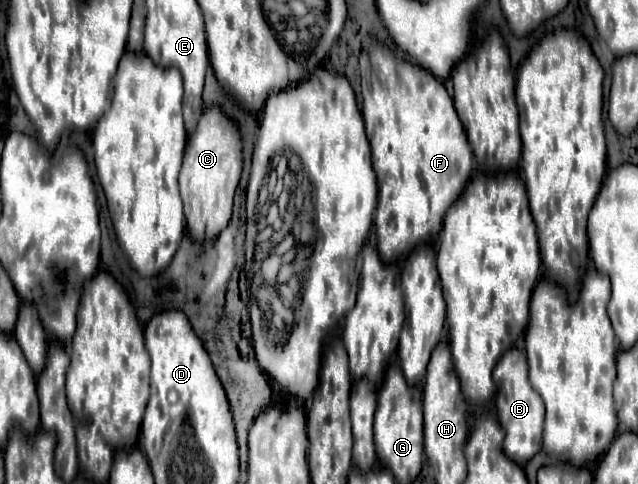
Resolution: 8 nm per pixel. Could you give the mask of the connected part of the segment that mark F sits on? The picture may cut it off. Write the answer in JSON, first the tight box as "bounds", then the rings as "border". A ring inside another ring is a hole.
{"bounds":[361,44,473,262],"border":[[[367,44],[361,54],[361,94],[363,94],[363,120],[367,138],[373,152],[373,170],[379,184],[379,200],[374,213],[377,250],[383,262],[397,260],[409,254],[419,244],[431,244],[441,230],[447,208],[463,194],[471,170],[473,152],[457,118],[452,96],[445,86],[427,70],[405,60],[397,60],[383,44]]]}

